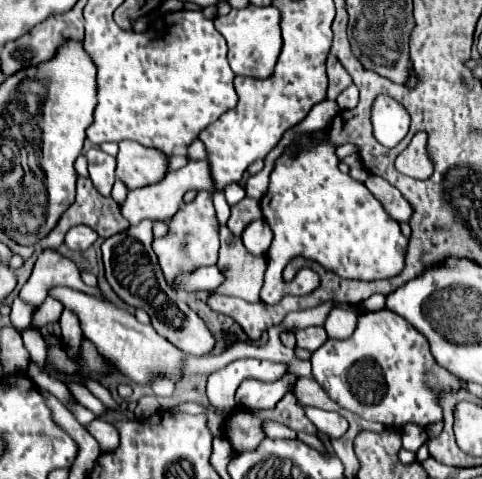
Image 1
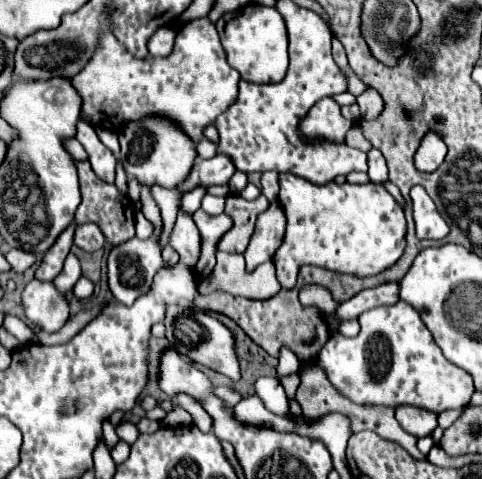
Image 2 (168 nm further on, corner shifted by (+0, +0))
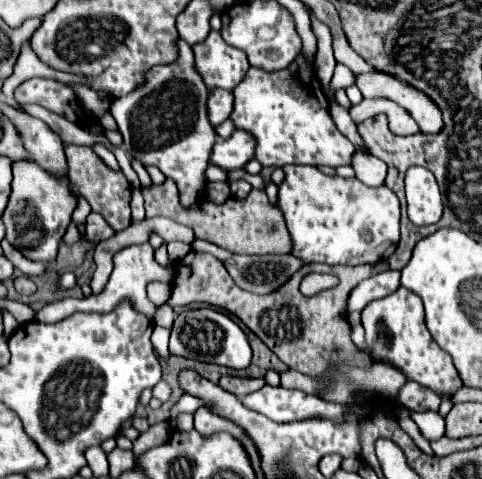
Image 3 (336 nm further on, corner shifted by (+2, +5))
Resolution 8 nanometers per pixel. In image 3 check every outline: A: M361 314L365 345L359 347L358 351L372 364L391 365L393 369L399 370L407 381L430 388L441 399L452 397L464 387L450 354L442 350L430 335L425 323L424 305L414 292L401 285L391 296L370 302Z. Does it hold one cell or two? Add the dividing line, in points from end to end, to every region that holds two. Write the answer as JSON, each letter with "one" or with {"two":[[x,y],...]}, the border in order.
{"A":"one"}

